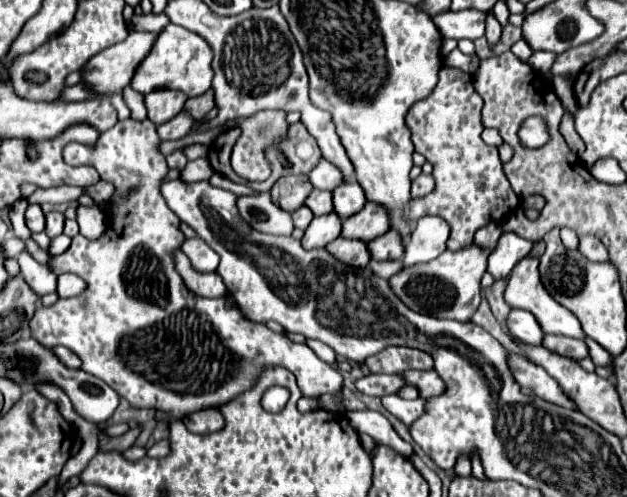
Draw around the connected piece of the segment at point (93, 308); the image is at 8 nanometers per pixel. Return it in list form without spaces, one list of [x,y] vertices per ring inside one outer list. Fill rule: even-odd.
[[[121,120],[117,122],[117,126],[113,126],[111,130],[105,130],[105,134],[101,134],[97,138],[97,142],[93,146],[87,146],[87,144],[77,144],[77,142],[71,142],[67,144],[63,151],[63,158],[66,163],[72,166],[80,166],[82,163],[87,163],[93,168],[97,168],[99,176],[111,184],[117,186],[117,192],[115,192],[115,210],[109,214],[109,228],[105,230],[105,234],[97,240],[87,240],[85,236],[75,236],[73,238],[73,244],[69,246],[69,250],[61,256],[53,256],[51,262],[49,262],[49,268],[55,272],[55,274],[63,274],[63,272],[73,272],[77,276],[81,276],[85,282],[87,282],[87,288],[75,296],[75,298],[67,298],[67,300],[57,300],[53,306],[45,308],[41,306],[33,320],[31,320],[31,334],[32,336],[46,348],[54,347],[57,345],[64,345],[68,347],[71,352],[75,352],[81,360],[83,360],[83,370],[89,372],[89,374],[95,374],[97,378],[101,378],[103,382],[107,382],[121,398],[125,398],[131,406],[135,408],[155,408],[155,410],[163,410],[167,414],[175,414],[175,418],[183,418],[191,412],[197,412],[201,408],[209,408],[209,406],[221,406],[225,402],[229,402],[231,398],[235,398],[237,394],[243,394],[245,390],[251,390],[257,382],[257,378],[267,370],[267,368],[273,368],[273,366],[283,366],[287,368],[295,378],[297,378],[297,386],[299,390],[303,392],[303,396],[309,396],[309,398],[319,398],[323,394],[331,394],[331,396],[339,396],[339,390],[343,388],[343,376],[341,372],[337,372],[333,366],[329,366],[327,362],[319,360],[315,356],[315,352],[311,348],[307,348],[305,344],[295,344],[291,342],[287,336],[281,336],[273,330],[269,330],[267,326],[263,324],[257,324],[257,322],[249,322],[247,318],[243,318],[243,314],[239,312],[237,304],[233,302],[231,296],[227,298],[201,298],[201,296],[195,296],[191,292],[187,292],[185,284],[183,284],[183,278],[179,276],[179,272],[175,270],[175,264],[173,264],[173,258],[171,258],[171,252],[175,248],[181,248],[181,244],[185,242],[185,236],[181,234],[179,230],[179,218],[165,206],[165,200],[161,198],[161,192],[159,192],[159,186],[165,178],[165,174],[169,172],[167,168],[167,162],[165,162],[165,156],[159,152],[159,144],[161,144],[161,138],[157,134],[157,126],[149,120],[143,120],[143,122],[137,122],[137,120]],[[135,188],[137,192],[129,196],[129,200],[121,198],[121,192],[125,190],[131,190]]]

